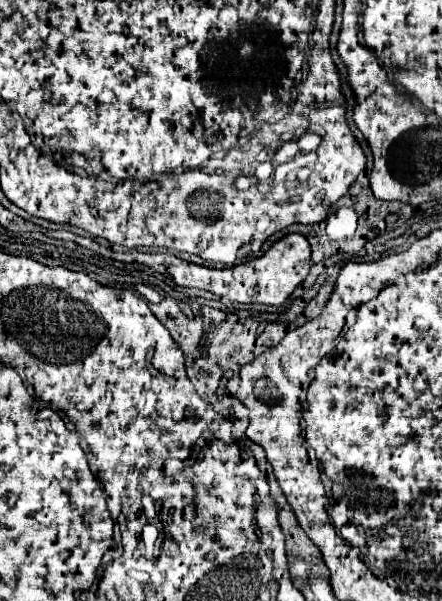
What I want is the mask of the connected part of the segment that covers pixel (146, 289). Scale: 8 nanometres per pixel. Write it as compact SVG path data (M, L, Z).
M138 284L135 287L135 290L141 295L141 297L145 297L148 302L156 304L162 300L161 294L159 294L159 292L157 292L152 286L147 286L147 284Z

